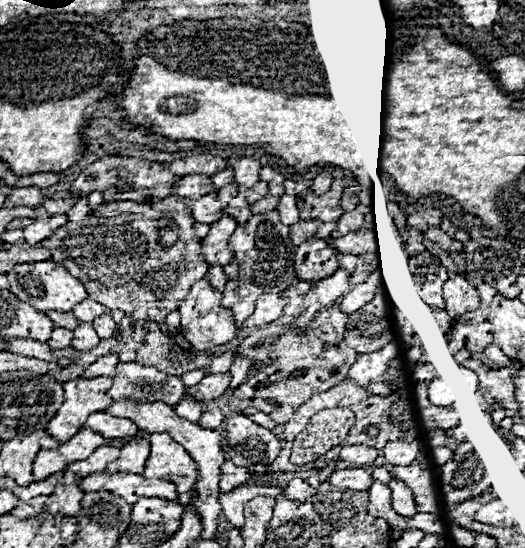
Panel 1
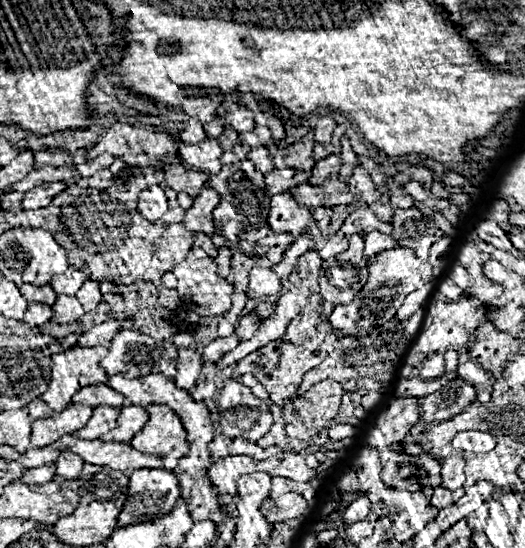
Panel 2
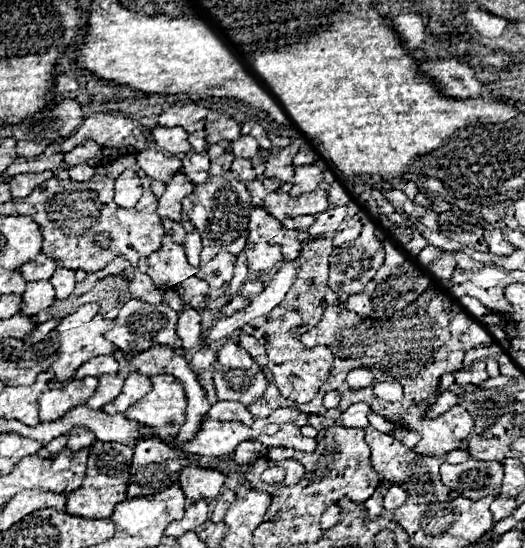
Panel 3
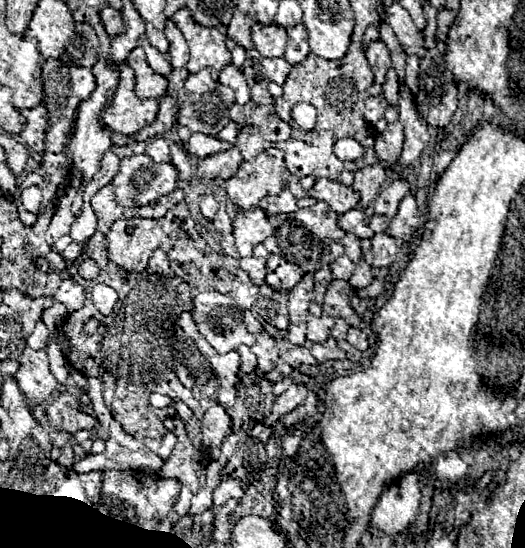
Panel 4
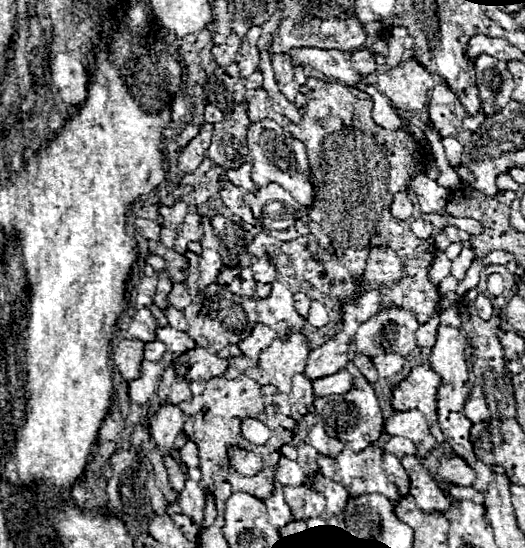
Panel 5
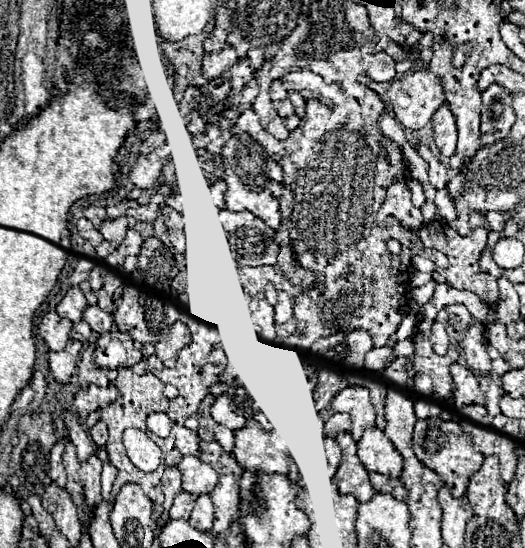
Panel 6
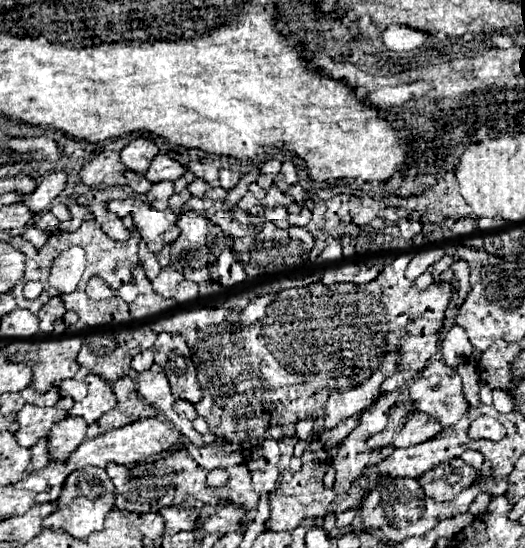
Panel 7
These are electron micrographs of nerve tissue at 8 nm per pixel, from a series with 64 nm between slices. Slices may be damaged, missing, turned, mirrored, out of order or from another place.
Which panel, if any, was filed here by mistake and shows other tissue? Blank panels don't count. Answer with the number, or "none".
none

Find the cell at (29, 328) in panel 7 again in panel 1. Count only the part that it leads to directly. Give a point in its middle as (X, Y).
(86, 339)

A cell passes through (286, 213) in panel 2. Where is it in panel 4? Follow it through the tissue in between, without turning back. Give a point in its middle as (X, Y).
(281, 276)

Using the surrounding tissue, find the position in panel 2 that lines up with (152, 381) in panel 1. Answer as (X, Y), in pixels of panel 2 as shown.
(148, 349)

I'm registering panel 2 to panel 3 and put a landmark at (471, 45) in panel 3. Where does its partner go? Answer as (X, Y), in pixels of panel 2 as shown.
(505, 26)

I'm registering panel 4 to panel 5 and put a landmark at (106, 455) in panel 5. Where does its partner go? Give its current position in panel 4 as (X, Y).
(449, 130)

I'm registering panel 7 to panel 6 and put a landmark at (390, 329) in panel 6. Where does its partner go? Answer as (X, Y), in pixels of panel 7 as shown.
(215, 421)

